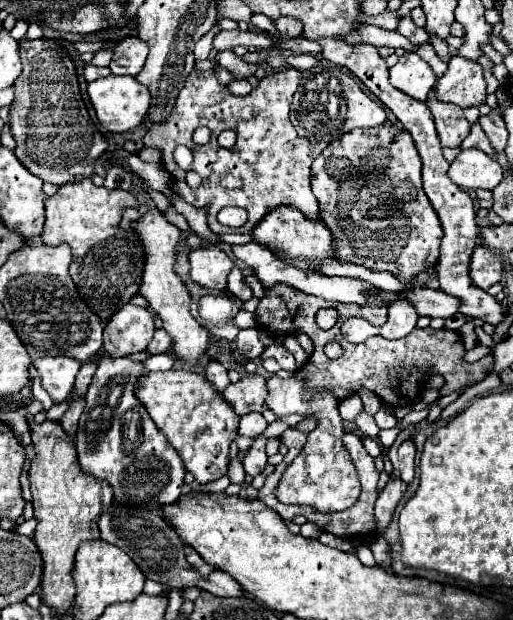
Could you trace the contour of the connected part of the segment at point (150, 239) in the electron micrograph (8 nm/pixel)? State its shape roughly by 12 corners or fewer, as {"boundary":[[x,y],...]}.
{"boundary":[[149,209],[131,229],[143,245],[143,295],[199,365],[209,331],[189,313],[191,293],[175,271],[181,229]]}

